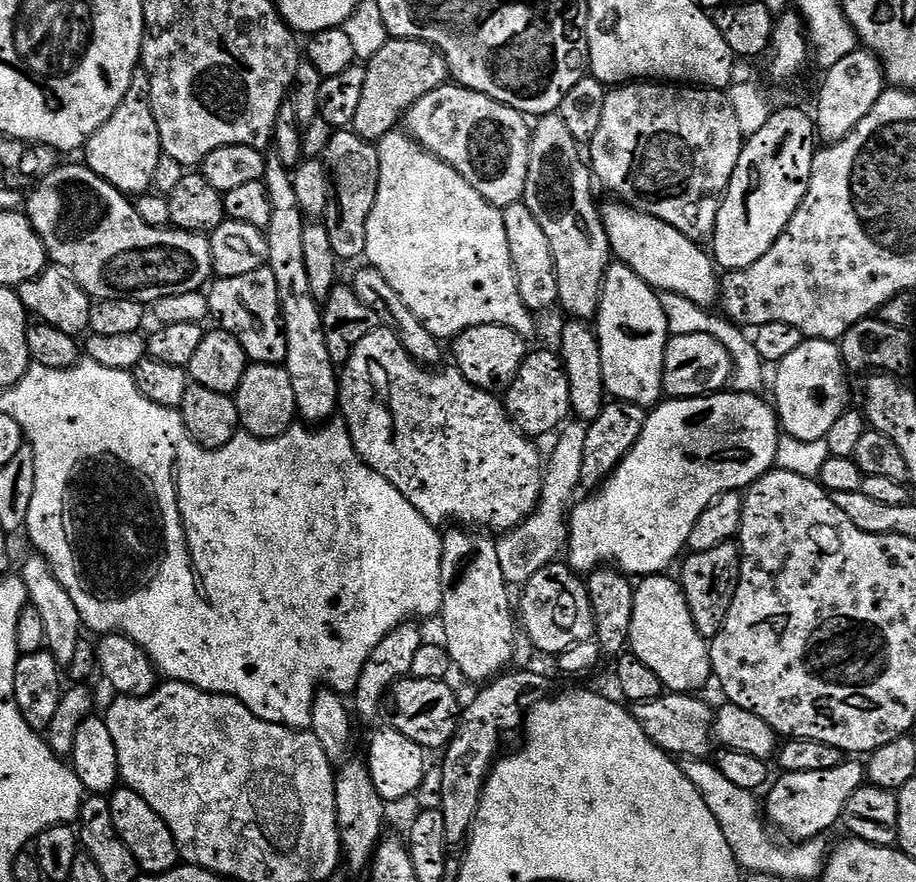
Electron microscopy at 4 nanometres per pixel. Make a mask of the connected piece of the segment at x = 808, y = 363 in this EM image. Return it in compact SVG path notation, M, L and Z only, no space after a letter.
M803 339L793 352L777 363L774 378L774 407L785 435L795 440L823 440L841 414L849 409L848 371L840 347L833 340Z

